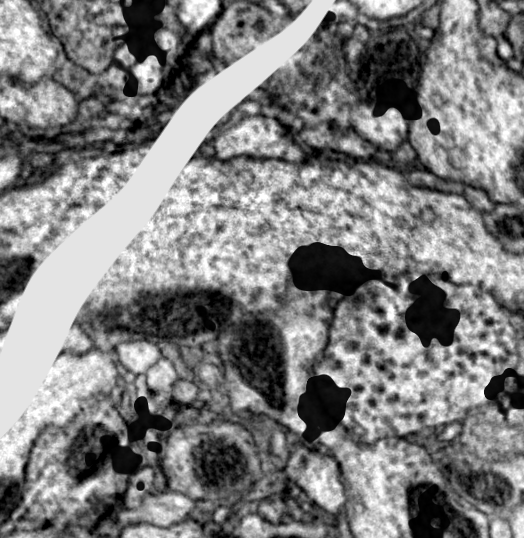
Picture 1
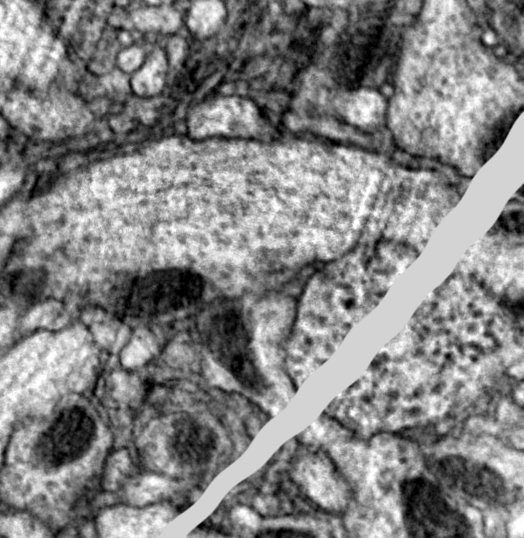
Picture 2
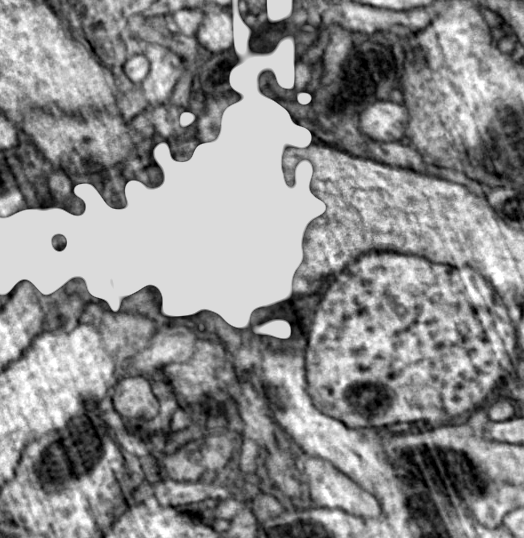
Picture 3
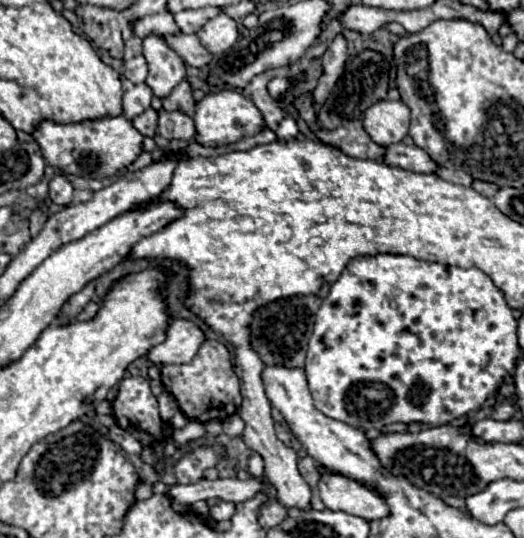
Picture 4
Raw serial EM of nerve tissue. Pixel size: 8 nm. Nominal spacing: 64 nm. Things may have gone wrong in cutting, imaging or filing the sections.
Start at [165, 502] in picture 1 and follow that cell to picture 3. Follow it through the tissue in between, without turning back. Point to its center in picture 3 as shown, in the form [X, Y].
[169, 493]

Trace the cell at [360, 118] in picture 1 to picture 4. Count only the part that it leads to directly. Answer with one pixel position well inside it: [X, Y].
[388, 122]

